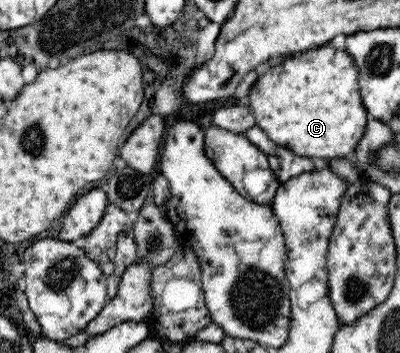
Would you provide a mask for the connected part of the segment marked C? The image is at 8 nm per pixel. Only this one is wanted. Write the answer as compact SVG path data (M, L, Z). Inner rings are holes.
M320 47L316 51L304 51L296 57L282 61L282 65L272 67L264 73L248 95L248 103L254 109L256 123L262 127L271 141L288 147L296 155L309 158L320 157L327 161L334 158L346 158L350 151L358 145L366 129L366 109L360 97L358 85L358 67L352 61L352 55L346 51L338 51L334 47Z

